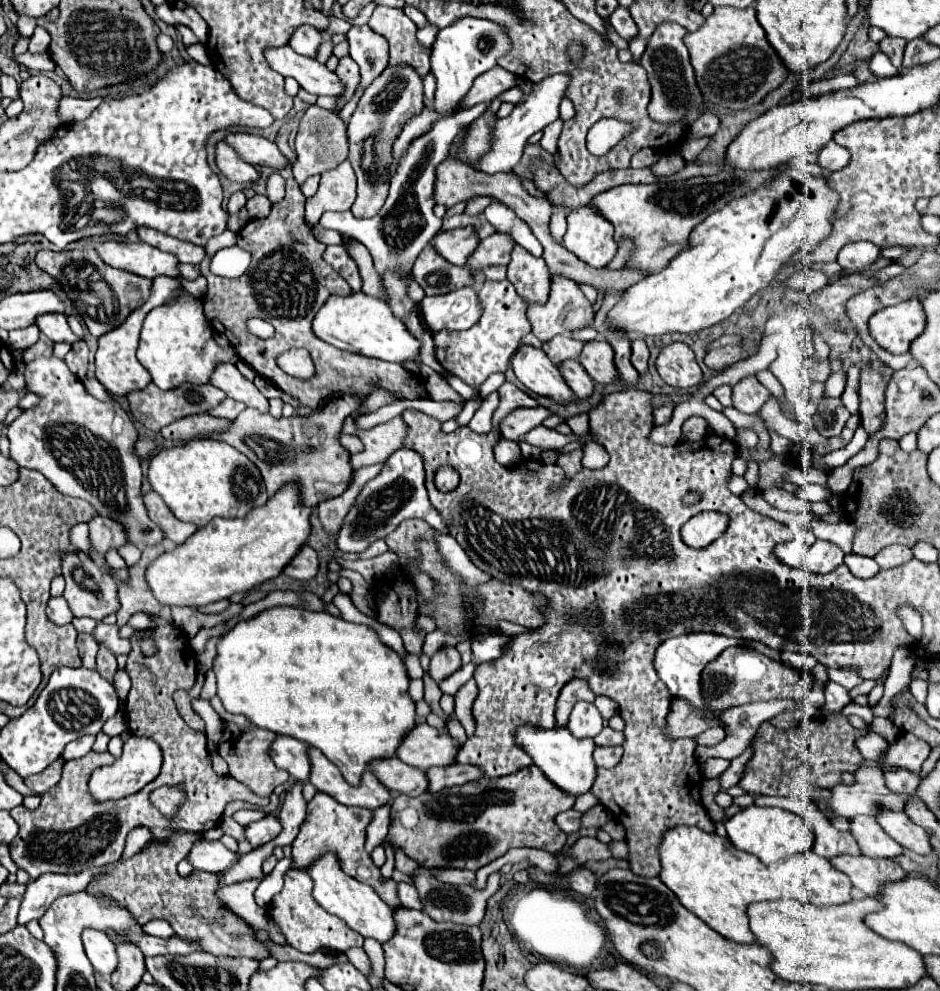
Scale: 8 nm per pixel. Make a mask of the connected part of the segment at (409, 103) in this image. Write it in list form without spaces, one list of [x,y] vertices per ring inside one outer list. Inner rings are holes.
[[[388,66],[380,78],[376,78],[360,98],[350,124],[350,164],[358,176],[358,196],[352,204],[352,214],[358,219],[372,218],[384,206],[390,186],[390,162],[392,162],[392,146],[398,138],[404,124],[418,116],[424,108],[424,92],[422,78],[408,66]]]

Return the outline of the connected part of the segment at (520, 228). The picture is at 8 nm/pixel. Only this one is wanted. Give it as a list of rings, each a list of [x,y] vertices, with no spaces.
[[[492,202],[492,204],[484,210],[484,214],[486,214],[488,222],[490,222],[498,232],[506,232],[506,230],[508,230],[522,248],[526,248],[527,251],[536,257],[542,256],[544,252],[542,244],[534,238],[534,234],[530,232],[528,224],[524,224],[510,208],[502,206],[500,202]]]

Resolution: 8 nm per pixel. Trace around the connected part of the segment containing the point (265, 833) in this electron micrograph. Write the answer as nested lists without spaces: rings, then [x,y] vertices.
[[[270,814],[270,816],[246,826],[246,838],[256,848],[256,846],[262,846],[264,842],[270,842],[272,838],[276,838],[276,834],[280,834],[280,830],[282,830],[282,826],[280,826],[278,816]]]

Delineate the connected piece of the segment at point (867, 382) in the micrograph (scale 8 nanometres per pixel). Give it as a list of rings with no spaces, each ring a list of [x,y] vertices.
[[[862,368],[858,382],[858,398],[860,398],[860,424],[868,434],[874,434],[884,424],[884,390],[886,380],[878,370]]]

